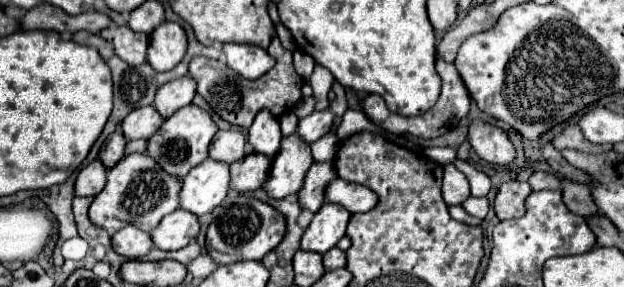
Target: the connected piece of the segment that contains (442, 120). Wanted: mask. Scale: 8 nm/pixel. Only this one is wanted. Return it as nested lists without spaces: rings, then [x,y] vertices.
[[[437,59],[437,61],[435,61],[435,67],[437,67],[437,73],[441,75],[441,81],[443,81],[443,85],[441,85],[441,95],[439,95],[435,107],[429,109],[425,115],[419,115],[419,117],[403,117],[403,115],[391,113],[391,111],[387,109],[387,103],[381,99],[381,95],[369,95],[367,99],[361,101],[361,107],[363,107],[363,111],[367,113],[367,117],[369,117],[375,125],[383,127],[385,131],[389,131],[389,133],[393,133],[393,135],[413,135],[415,139],[433,139],[433,137],[439,137],[439,135],[455,129],[455,127],[459,125],[459,121],[469,115],[471,95],[469,95],[467,87],[463,85],[461,77],[457,75],[457,69],[455,69],[453,63],[445,63],[443,59]]]

